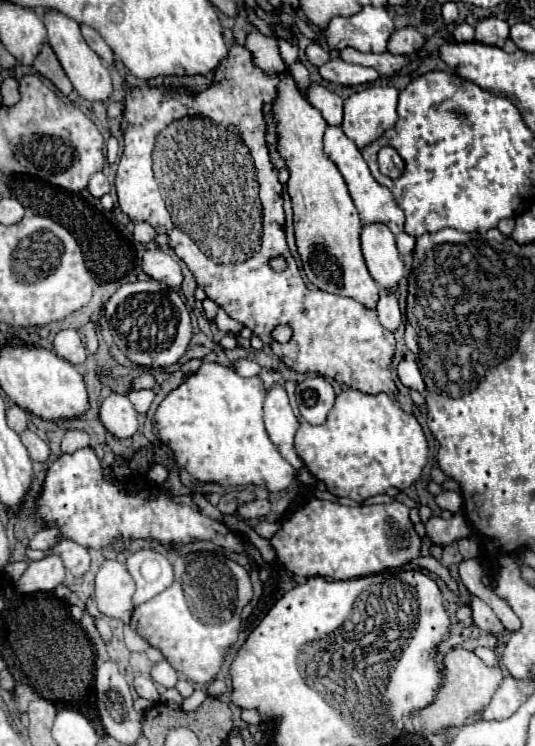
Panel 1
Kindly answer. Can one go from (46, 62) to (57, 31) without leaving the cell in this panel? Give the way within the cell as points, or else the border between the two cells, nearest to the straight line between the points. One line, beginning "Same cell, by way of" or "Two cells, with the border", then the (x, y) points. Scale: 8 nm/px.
Two cells, with the border (47, 41), (54, 49), (64, 72), (75, 88), (74, 94)

